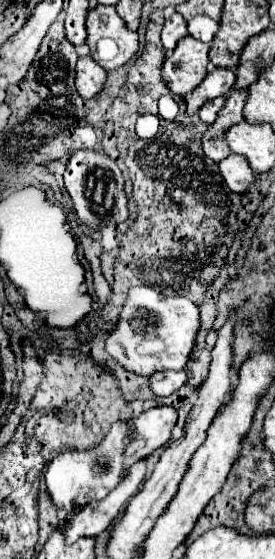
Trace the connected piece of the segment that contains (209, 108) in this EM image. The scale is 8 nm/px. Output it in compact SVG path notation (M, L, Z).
M218 96L218 98L214 98L214 100L208 100L208 102L198 110L200 120L202 120L204 124L212 124L212 122L216 120L218 110L220 110L222 106L224 106L224 98L222 98L222 96Z

